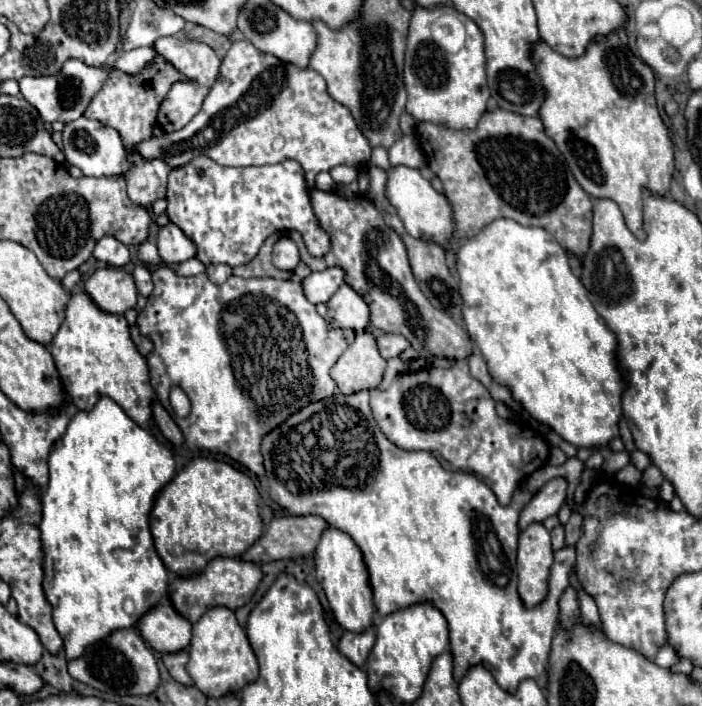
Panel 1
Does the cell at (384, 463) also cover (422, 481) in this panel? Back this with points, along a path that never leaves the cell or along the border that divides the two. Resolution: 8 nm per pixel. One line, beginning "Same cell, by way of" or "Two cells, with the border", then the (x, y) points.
Same cell, by way of (419, 484)

